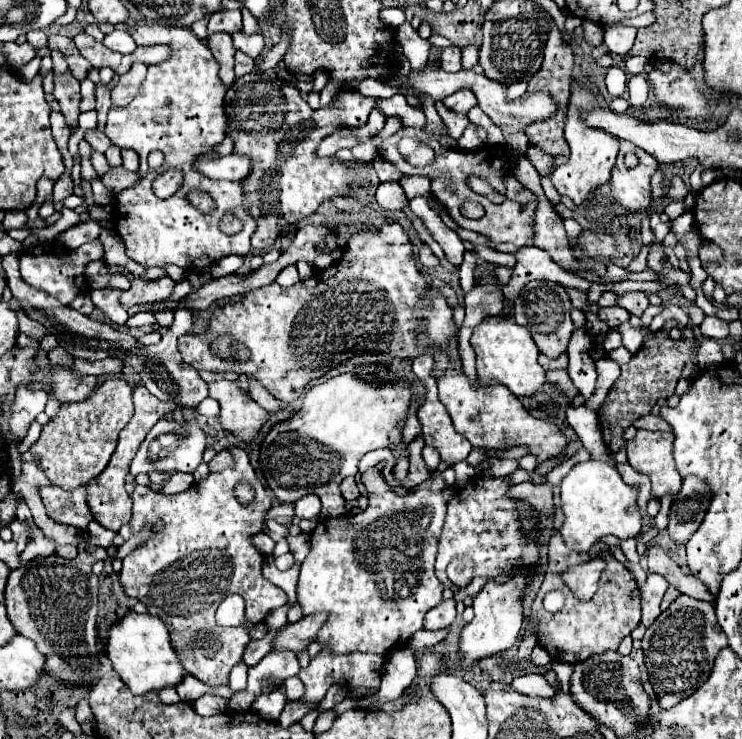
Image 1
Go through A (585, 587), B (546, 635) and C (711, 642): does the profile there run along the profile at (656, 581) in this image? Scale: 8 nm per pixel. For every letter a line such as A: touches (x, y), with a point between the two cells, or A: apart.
A: apart
B: touches (640, 605)
C: touches (654, 620)

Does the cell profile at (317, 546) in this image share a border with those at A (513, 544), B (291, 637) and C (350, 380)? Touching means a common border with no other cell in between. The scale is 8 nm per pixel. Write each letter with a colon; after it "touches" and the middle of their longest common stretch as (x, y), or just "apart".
A: touches (437, 548)
B: touches (324, 622)
C: touches (335, 517)

